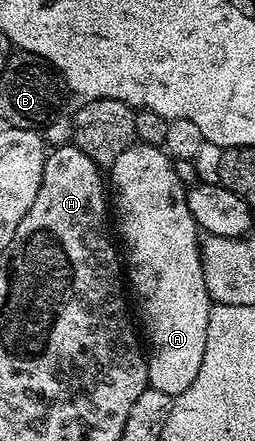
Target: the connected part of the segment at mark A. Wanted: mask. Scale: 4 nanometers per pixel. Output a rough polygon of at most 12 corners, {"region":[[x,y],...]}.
{"region":[[174,160],[111,166],[149,386],[195,381],[211,300]]}

